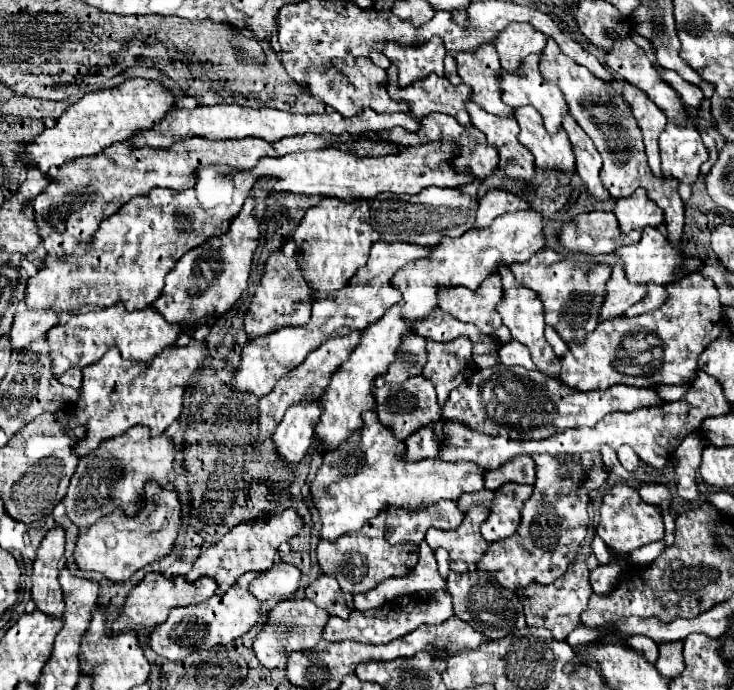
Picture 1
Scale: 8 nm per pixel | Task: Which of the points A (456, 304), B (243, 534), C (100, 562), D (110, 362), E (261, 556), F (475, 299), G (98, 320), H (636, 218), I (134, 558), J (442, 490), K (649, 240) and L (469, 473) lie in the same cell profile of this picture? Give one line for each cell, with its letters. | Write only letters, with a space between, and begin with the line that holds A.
A F
B E
C I
D
G
H
J L
K

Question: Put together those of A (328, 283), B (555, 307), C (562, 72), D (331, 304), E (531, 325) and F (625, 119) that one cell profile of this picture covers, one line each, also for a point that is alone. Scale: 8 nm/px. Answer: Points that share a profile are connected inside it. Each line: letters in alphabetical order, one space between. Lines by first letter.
A
B
C F
D
E

